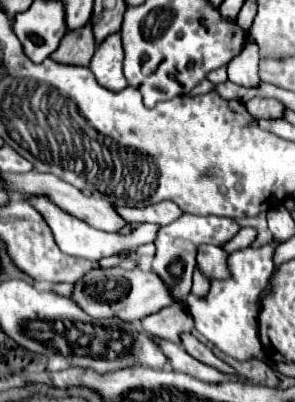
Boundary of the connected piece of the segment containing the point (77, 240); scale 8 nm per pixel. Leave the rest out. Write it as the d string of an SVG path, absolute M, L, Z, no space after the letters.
M39 194L39 196L27 196L25 198L37 212L41 212L41 216L45 218L45 222L49 224L57 246L61 248L61 252L69 254L69 256L77 256L77 258L87 258L87 260L101 260L105 256L115 256L127 250L135 250L141 244L153 242L153 236L157 236L157 226L153 224L143 224L137 228L137 232L133 230L131 234L111 234L105 230L97 230L93 226L89 226L85 220L79 220L75 216L69 216L65 210L61 210L55 202L51 202L51 198L47 194Z

